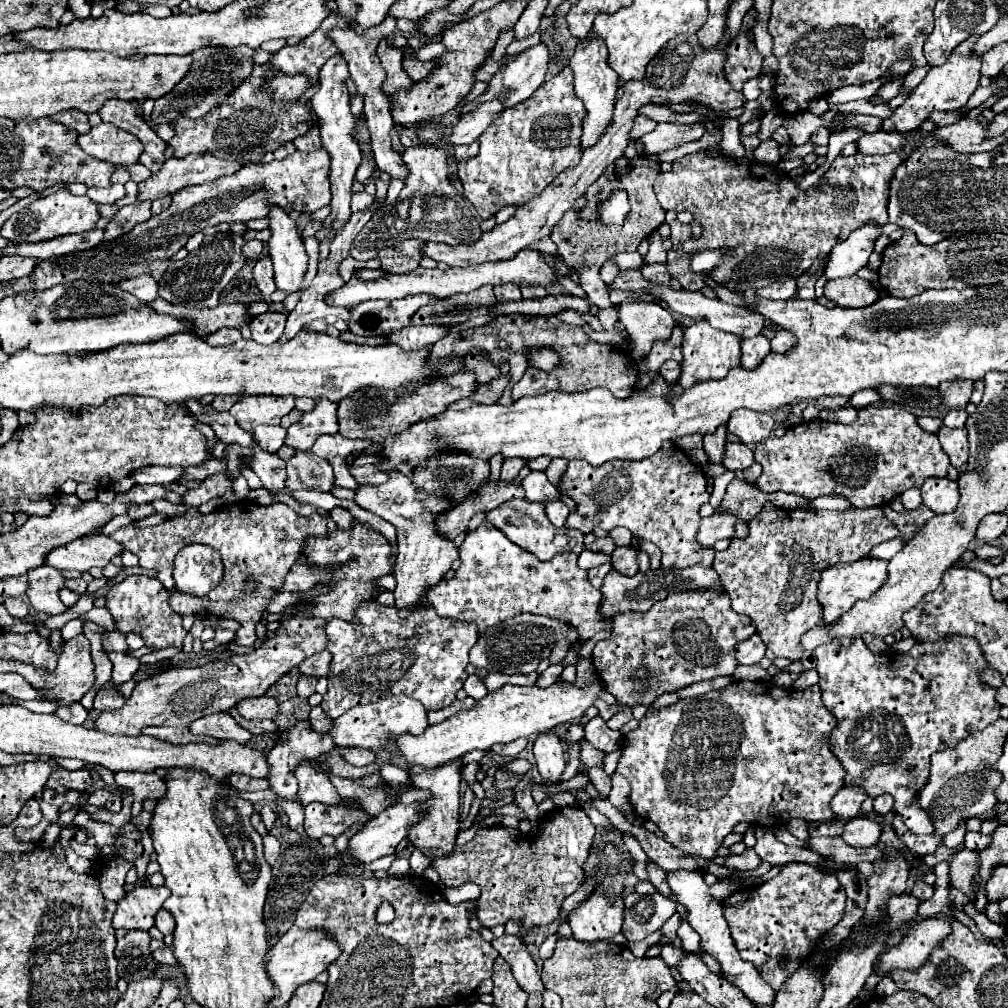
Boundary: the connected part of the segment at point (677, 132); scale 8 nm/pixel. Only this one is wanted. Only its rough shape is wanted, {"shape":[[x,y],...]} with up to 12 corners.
{"shape":[[658,124],[640,138],[646,156],[698,140],[702,124]]}

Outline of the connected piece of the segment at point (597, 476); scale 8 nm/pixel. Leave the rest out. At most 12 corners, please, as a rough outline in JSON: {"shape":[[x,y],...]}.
{"shape":[[664,442],[642,462],[572,460],[568,528],[624,526],[662,566],[712,566],[696,542],[706,478]]}

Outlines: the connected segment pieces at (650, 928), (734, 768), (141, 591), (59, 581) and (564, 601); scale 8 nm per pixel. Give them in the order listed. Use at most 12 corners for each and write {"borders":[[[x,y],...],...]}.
{"borders":[[[660,894],[624,898],[622,934],[644,940],[676,904]],[[820,686],[648,708],[634,812],[712,860],[738,822],[828,822]],[[128,576],[106,594],[122,634],[182,646],[182,616],[160,580]],[[52,566],[28,570],[26,596],[36,612],[64,614],[58,590],[60,570]],[[484,520],[454,578],[440,616],[480,632],[520,612],[582,640],[612,628],[576,554],[540,562]]]}

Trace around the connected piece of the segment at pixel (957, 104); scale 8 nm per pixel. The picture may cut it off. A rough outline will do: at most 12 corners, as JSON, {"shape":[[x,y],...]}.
{"shape":[[970,36],[930,68],[882,130],[914,132],[934,110],[960,110],[980,80]]}

